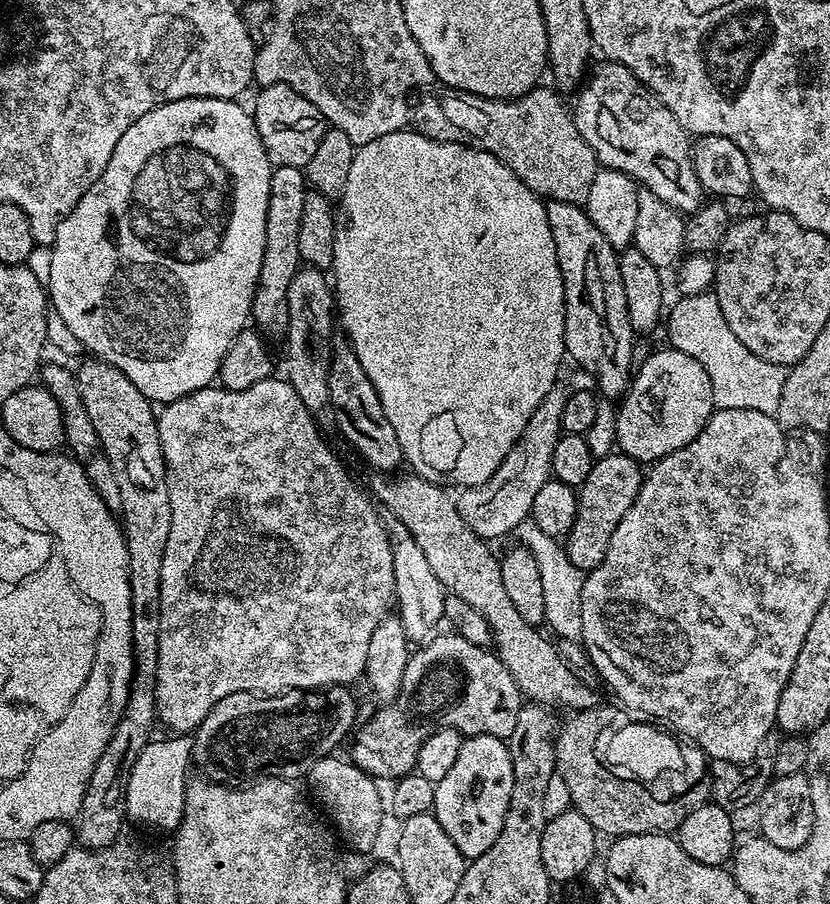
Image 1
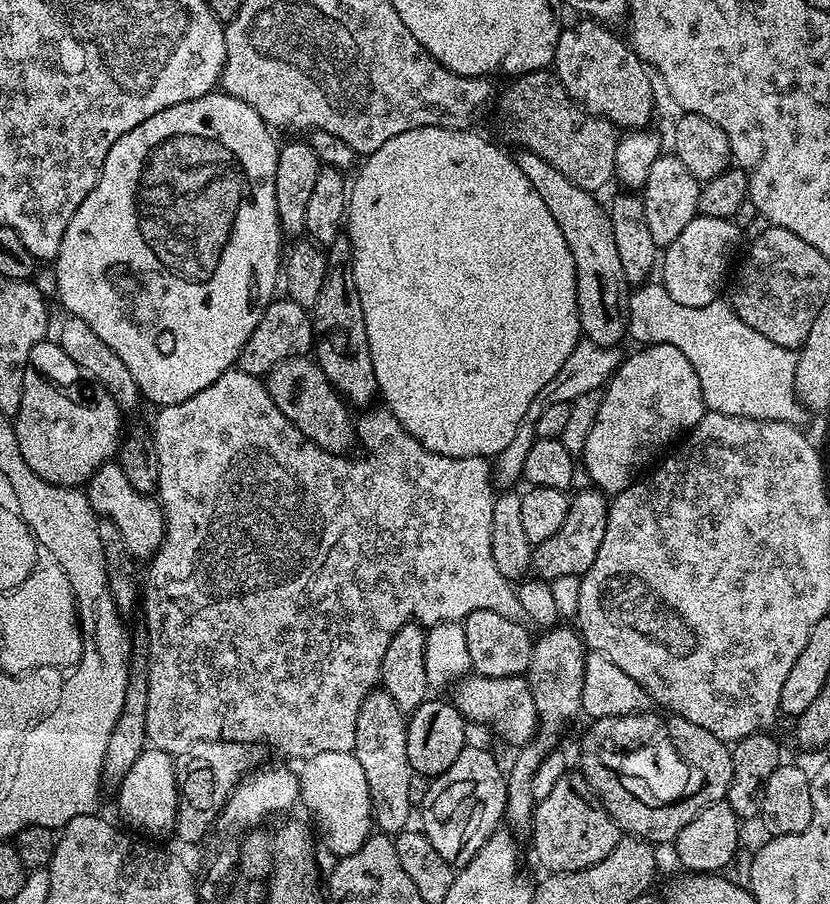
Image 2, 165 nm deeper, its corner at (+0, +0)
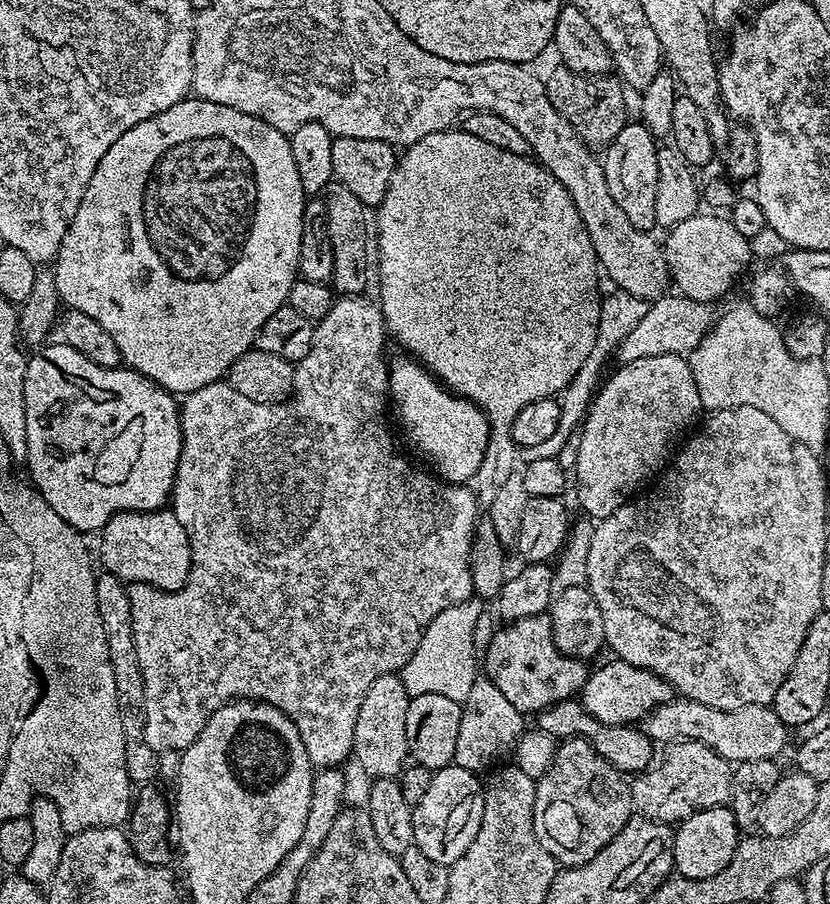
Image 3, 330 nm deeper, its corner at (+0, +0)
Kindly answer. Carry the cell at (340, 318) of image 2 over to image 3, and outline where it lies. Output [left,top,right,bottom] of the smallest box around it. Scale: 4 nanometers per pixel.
[322,182,370,296]

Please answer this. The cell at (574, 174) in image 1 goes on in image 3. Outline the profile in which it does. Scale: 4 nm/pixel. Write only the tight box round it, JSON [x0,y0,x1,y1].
[544,66,629,150]

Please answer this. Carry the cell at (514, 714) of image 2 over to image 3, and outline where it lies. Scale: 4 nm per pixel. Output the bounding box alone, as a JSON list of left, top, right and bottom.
[535,698,654,774]

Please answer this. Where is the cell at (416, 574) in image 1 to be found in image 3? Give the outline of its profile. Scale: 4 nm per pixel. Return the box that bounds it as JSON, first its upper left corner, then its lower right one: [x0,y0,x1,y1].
[353,674,411,779]

